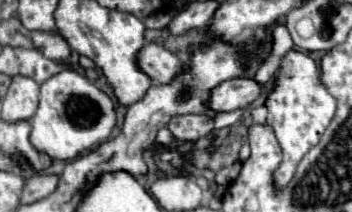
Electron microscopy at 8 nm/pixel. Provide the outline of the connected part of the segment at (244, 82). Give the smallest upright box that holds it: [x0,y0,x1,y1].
[208,79,262,113]

